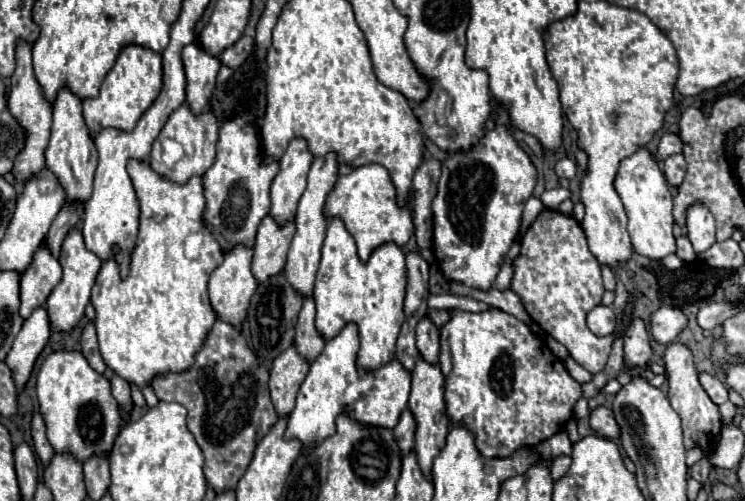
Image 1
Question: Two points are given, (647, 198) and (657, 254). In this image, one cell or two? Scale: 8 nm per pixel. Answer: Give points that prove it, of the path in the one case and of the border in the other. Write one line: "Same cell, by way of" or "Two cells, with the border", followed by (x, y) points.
Same cell, by way of (651, 226)

